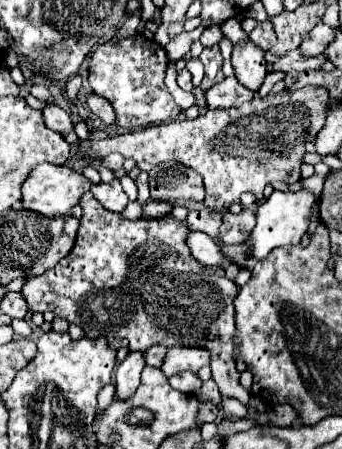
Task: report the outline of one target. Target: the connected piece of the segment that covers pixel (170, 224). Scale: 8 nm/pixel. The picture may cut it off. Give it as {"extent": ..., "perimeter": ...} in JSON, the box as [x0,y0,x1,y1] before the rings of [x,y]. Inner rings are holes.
{"extent":[23,191,251,405],"perimeter":[[[89,191],[79,199],[79,205],[83,209],[83,217],[81,217],[81,227],[79,227],[77,241],[71,253],[47,273],[39,277],[29,277],[23,287],[23,297],[29,309],[41,311],[41,313],[53,311],[55,315],[65,317],[69,323],[79,325],[85,331],[85,335],[89,335],[91,339],[107,337],[111,347],[117,347],[117,349],[127,347],[131,351],[147,351],[149,347],[157,343],[167,345],[167,347],[173,347],[173,345],[205,347],[211,353],[211,371],[213,371],[213,381],[219,387],[219,393],[223,397],[233,397],[241,401],[243,405],[249,405],[251,393],[239,385],[239,373],[237,369],[233,369],[233,343],[231,343],[231,337],[235,331],[233,299],[237,297],[239,289],[231,279],[225,277],[225,271],[221,267],[201,269],[201,265],[193,259],[185,243],[187,233],[189,233],[187,223],[175,221],[171,217],[127,221],[119,213],[111,213],[103,209]],[[203,299],[211,301],[211,309],[209,313],[203,313],[203,315],[199,313],[197,319],[193,319],[191,313],[187,313],[189,305]]]}

